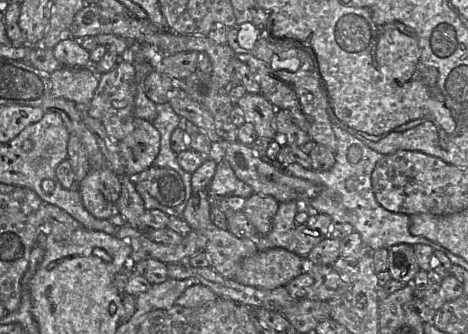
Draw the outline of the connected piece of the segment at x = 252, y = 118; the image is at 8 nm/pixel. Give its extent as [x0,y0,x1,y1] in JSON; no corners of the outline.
[236,93,277,141]

